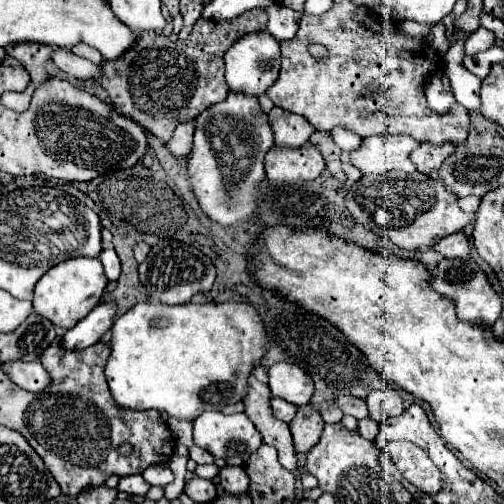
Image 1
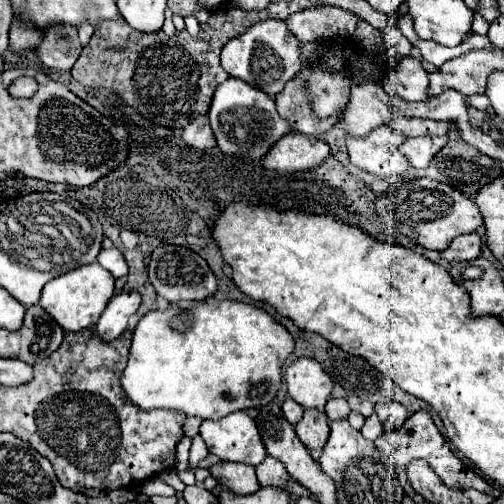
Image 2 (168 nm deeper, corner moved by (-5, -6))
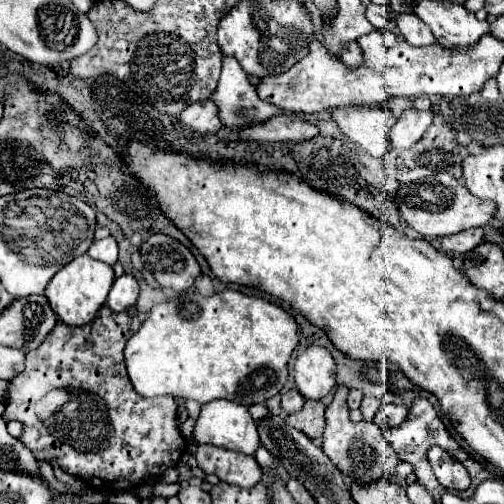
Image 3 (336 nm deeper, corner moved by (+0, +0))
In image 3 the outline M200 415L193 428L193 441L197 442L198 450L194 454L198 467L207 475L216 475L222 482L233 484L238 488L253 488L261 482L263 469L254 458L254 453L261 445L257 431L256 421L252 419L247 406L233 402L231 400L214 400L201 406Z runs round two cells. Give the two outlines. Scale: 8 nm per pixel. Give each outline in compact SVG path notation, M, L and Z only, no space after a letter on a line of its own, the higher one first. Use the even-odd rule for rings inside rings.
M214 400L201 406L200 415L193 428L193 441L197 444L226 448L245 455L254 456L261 445L256 421L252 419L247 406L231 400Z
M206 444L198 445L194 456L207 475L216 475L222 482L238 488L253 488L262 480L263 469L254 456Z

